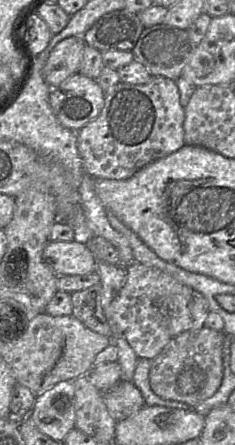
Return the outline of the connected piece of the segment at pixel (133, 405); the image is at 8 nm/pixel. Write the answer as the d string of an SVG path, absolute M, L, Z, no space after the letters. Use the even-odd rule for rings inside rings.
M121 379L102 393L107 410L116 422L130 417L145 406L140 390L126 379Z

